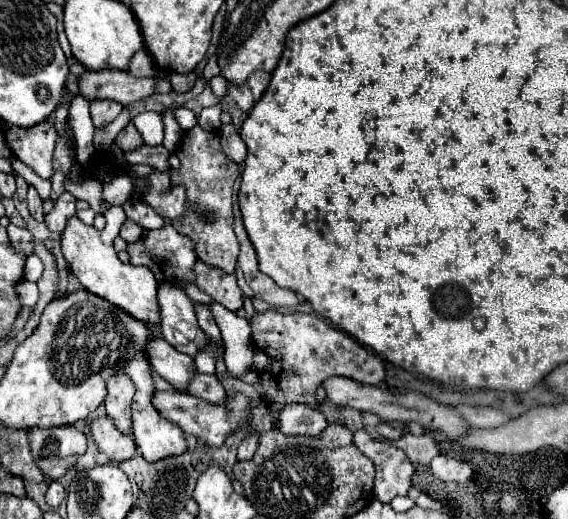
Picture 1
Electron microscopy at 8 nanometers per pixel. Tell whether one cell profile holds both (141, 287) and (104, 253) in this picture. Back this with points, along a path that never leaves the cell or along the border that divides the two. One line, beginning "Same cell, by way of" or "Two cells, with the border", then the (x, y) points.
Same cell, by way of (126, 286)

